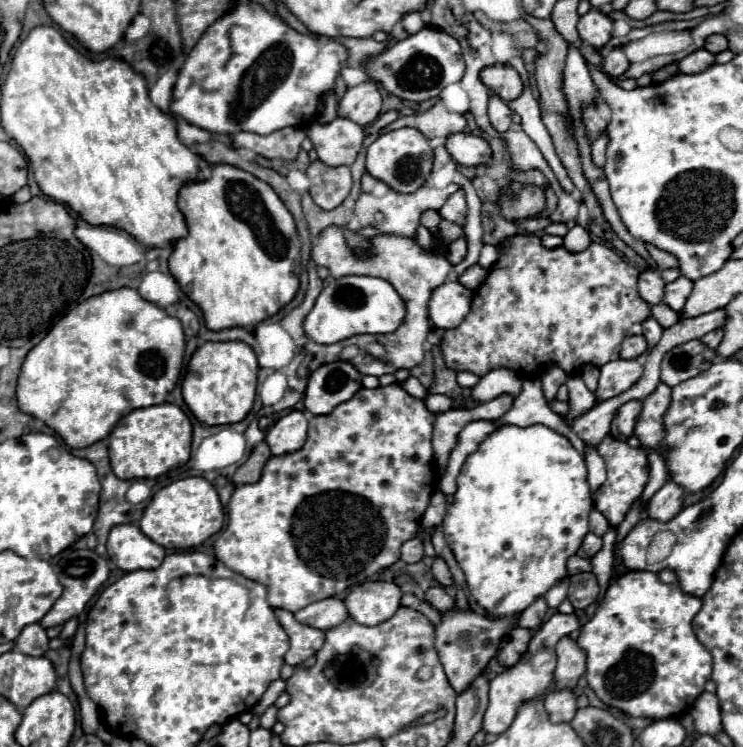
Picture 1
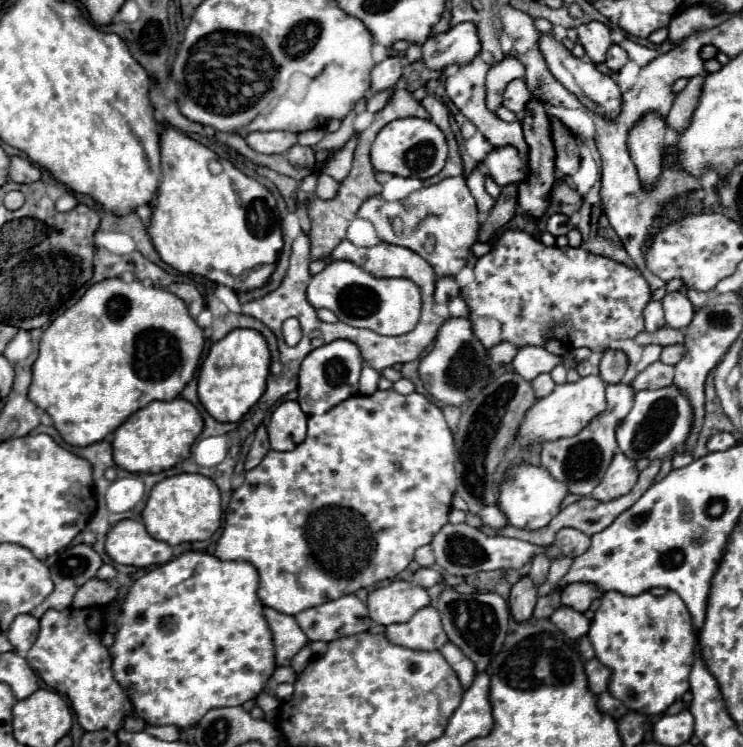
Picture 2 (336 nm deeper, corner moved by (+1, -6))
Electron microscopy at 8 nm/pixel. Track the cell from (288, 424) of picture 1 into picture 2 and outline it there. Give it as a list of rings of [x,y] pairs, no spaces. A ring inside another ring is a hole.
[[[282,401],[268,423],[270,447],[276,451],[292,451],[306,439],[308,415],[300,409],[298,401]]]

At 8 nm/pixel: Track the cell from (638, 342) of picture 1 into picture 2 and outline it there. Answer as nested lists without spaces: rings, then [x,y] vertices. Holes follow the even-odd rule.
[[[606,349],[600,359],[600,379],[604,383],[620,383],[628,367],[628,357],[622,351]]]

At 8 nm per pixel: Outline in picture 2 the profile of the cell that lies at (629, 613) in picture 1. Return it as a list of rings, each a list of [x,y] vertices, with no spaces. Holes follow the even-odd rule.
[[[608,591],[600,599],[600,607],[592,619],[588,637],[598,661],[612,669],[608,689],[610,695],[620,699],[628,709],[640,711],[644,715],[662,715],[674,701],[680,701],[682,695],[690,689],[688,677],[694,663],[696,631],[692,627],[692,619],[684,601],[676,593],[668,591],[662,597],[654,597],[652,593],[640,593],[636,597],[630,597],[616,591]]]

